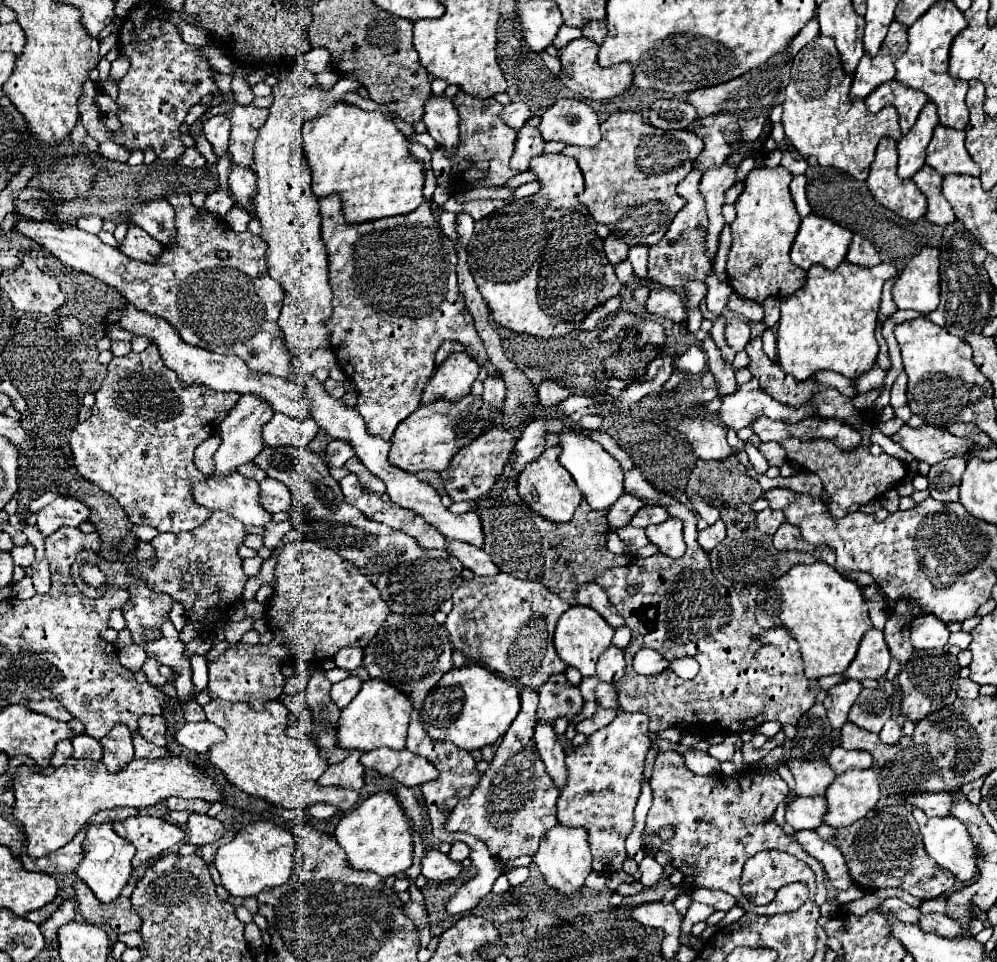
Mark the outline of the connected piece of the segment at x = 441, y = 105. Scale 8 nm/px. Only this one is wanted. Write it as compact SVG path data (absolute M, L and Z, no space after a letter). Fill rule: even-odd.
M431 97L425 105L423 123L429 129L429 135L445 147L449 153L457 151L459 145L459 113L453 107L453 101L447 97Z

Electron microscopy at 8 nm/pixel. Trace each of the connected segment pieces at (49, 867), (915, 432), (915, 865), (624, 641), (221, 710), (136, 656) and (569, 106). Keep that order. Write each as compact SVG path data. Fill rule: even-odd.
M89 823L77 833L77 837L67 843L65 847L41 857L41 859L31 859L27 855L27 851L21 851L21 863L27 871L39 871L39 873L47 873L47 875L55 875L55 873L73 873L77 869L77 865L81 863L83 857L83 849L81 849L81 841L85 839L85 829L89 827Z
M903 425L899 433L893 435L893 441L897 441L899 445L903 445L903 449L915 455L917 461L925 461L929 465L935 465L955 455L967 459L973 451L973 441L959 439L951 435L947 429L935 425L923 425L919 429Z
M891 805L883 809L871 809L871 813L857 821L857 825L845 829L821 825L817 829L817 835L841 849L845 863L849 865L851 877L865 891L875 891L881 887L899 887L903 891L909 891L921 901L937 899L943 893L949 895L957 879L953 877L953 873L941 869L925 853L919 827L913 821L911 811L913 811L911 805Z
M627 627L615 631L615 637L613 637L613 645L615 645L615 647L627 649L627 647L629 647L629 641L631 641L631 631L629 631Z
M213 699L203 707L207 721L215 723L225 731L225 741L211 745L209 761L221 769L231 785L239 787L247 795L261 797L283 809L307 809L315 801L331 803L339 811L353 809L359 793L341 787L321 787L317 779L323 775L327 761L319 755L317 745L305 739L293 739L285 733L287 707L281 701L265 703L263 711L251 709L247 703L229 703L223 699Z
M133 643L127 645L125 649L121 649L121 653L119 653L119 661L121 661L121 665L127 667L129 671L133 671L133 673L141 671L145 659L147 659L145 651L143 651L139 645L133 645Z
M561 99L553 107L549 107L541 117L539 131L545 141L563 141L567 145L579 145L579 147L595 147L601 141L597 113L587 103L577 99Z

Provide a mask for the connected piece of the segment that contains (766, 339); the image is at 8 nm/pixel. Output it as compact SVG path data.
M767 329L765 333L763 333L763 351L771 357L771 359L775 359L775 333L771 331L771 329Z

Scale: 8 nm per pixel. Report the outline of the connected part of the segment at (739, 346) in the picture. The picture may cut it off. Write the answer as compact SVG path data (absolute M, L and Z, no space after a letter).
M729 319L727 321L725 341L735 353L743 351L745 345L749 343L749 339L751 339L751 335L749 335L749 327L747 327L745 321L741 321L741 319Z

